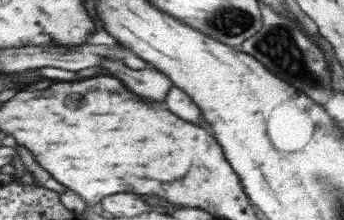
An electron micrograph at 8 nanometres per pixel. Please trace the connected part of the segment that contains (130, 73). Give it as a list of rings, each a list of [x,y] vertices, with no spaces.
[[[106,60],[104,69],[114,71],[116,77],[122,79],[134,93],[148,97],[148,99],[154,99],[154,101],[164,101],[166,95],[170,93],[170,89],[175,86],[168,75],[160,73],[154,67],[134,71],[134,69],[128,69],[122,60]]]

